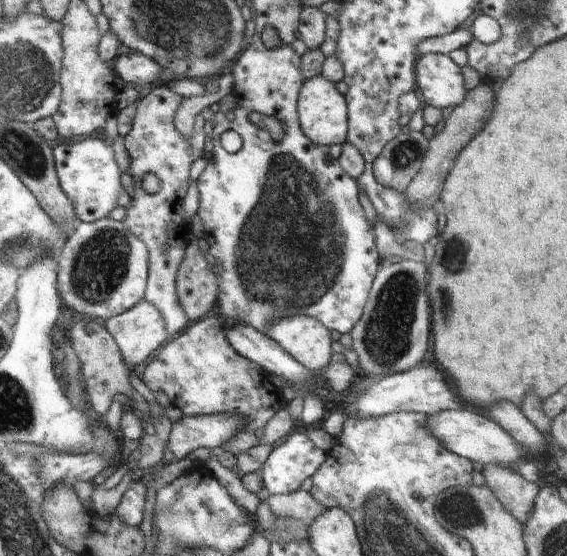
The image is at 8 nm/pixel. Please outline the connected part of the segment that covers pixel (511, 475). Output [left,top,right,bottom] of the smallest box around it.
[482,464,540,525]

